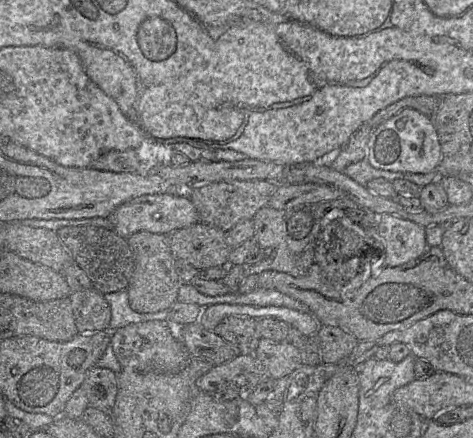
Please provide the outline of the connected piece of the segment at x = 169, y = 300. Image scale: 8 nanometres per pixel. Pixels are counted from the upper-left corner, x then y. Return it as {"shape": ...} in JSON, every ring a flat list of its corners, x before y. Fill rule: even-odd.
{"shape":[[139,231,126,239,134,257,134,271,127,287,129,307,141,314,170,309,177,301,181,281,174,268,175,259,167,243,167,235]]}

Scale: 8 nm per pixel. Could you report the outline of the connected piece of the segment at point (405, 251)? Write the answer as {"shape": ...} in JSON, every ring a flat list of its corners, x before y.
{"shape":[[392,214,378,215,376,228,384,245,384,263,396,267,422,256,428,249,425,227]]}

